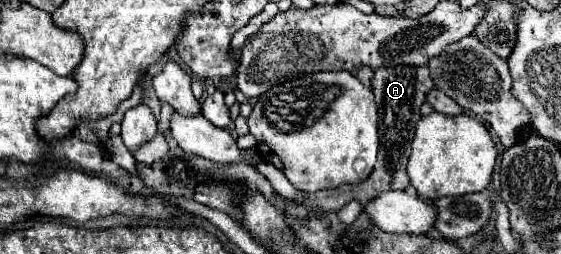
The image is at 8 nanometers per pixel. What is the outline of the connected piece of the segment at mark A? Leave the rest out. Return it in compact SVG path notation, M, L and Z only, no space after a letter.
M419 66L419 68L379 68L379 70L375 70L375 76L373 76L371 82L373 82L375 102L377 102L377 108L379 108L379 138L381 138L375 168L369 174L369 178L359 182L359 184L343 184L343 186L337 186L333 190L319 190L319 192L313 192L313 194L307 194L309 206L319 206L325 212L339 210L351 200L365 204L385 190L405 190L405 186L409 184L409 176L405 172L407 156L411 152L411 140L413 140L413 134L415 134L415 124L421 118L419 108L425 102L427 92L433 88L429 68L427 66Z

